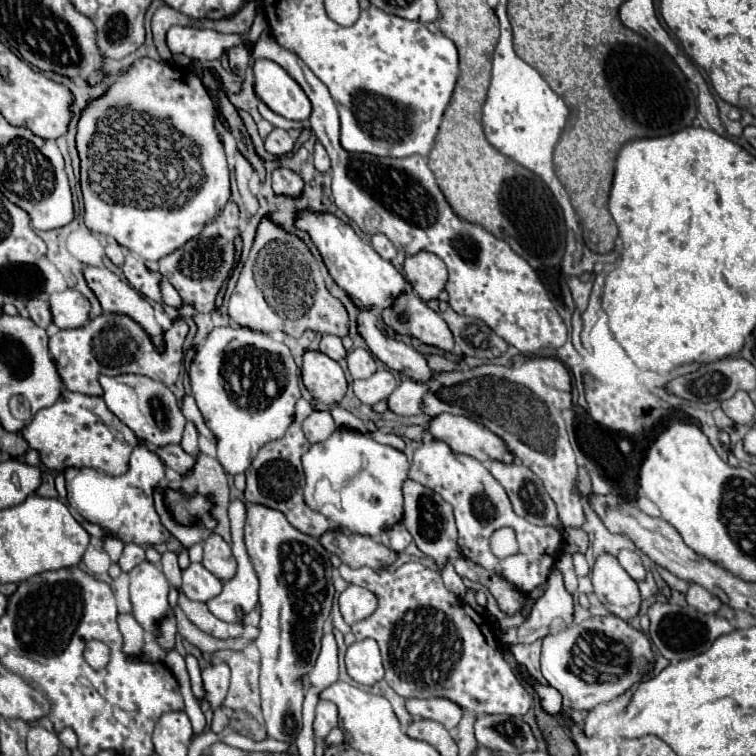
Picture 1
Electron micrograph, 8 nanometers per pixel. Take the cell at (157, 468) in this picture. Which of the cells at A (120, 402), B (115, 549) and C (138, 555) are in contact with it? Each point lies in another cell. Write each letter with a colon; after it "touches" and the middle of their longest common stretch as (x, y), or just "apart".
A: touches (147, 444)
B: touches (116, 537)
C: touches (135, 543)

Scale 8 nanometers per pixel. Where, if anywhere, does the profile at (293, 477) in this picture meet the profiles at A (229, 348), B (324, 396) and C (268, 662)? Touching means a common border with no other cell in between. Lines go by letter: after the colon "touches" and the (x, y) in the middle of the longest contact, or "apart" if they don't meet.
A: touches (265, 443)
B: apart
C: touches (285, 518)

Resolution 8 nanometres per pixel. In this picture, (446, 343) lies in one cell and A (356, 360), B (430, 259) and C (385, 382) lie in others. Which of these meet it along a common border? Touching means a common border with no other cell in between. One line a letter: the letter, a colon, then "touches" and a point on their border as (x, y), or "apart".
A: apart
B: touches (418, 295)
C: apart

